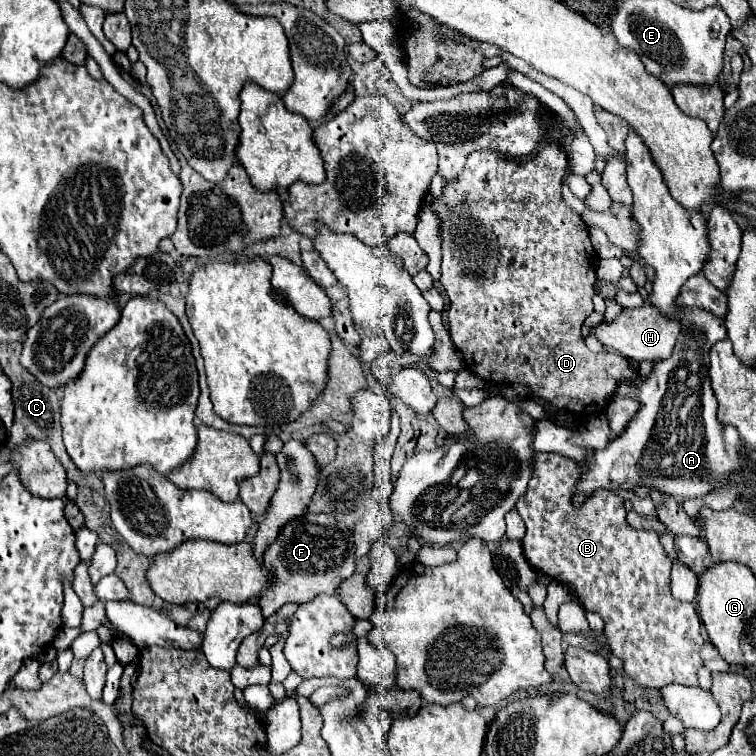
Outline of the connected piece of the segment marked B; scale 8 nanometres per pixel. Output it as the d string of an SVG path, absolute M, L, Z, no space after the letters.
M537 452L535 454L535 460L533 460L533 476L529 480L529 486L527 486L527 492L525 496L519 498L517 502L517 512L519 516L525 520L525 526L527 526L527 534L523 538L523 552L525 552L525 558L529 560L529 564L533 568L537 568L539 572L551 576L553 580L559 580L563 582L565 586L569 586L581 600L583 608L585 610L593 610L597 614L603 616L605 620L605 636L607 636L607 642L611 646L611 652L615 656L619 656L623 660L623 668L625 672L641 686L641 688L663 688L667 684L683 684L683 686L697 686L697 670L703 666L703 660L699 656L699 650L701 650L701 644L705 642L705 632L701 630L701 620L699 620L699 614L697 614L697 608L691 604L691 602L679 602L671 596L669 592L669 576L671 576L671 560L669 556L665 554L661 542L659 542L659 534L653 532L653 530L635 530L627 524L625 520L625 506L623 506L623 500L609 492L609 490L597 490L581 508L573 508L571 506L571 494L575 492L575 486L579 482L579 464L577 462L571 462L569 458L563 458L561 454L547 454L547 452Z

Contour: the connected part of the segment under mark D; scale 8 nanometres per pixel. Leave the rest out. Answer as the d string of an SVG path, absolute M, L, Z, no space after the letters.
M547 142L539 148L539 152L527 160L513 160L513 158L505 158L499 156L493 150L479 150L479 152L471 152L471 156L467 156L467 162L463 166L463 172L459 174L457 180L451 180L443 186L441 198L431 202L431 212L441 220L439 232L441 232L441 284L451 300L449 306L449 326L451 326L451 340L453 344L459 348L459 352L463 354L465 366L469 372L477 374L481 380L485 380L487 384L513 384L513 382L521 382L527 384L531 388L533 396L539 396L541 400L551 402L555 408L565 408L571 412L581 414L581 408L587 408L589 412L601 412L611 394L617 390L619 382L623 380L633 380L637 374L635 370L629 366L629 362L615 352L601 352L601 354L593 354L591 350L587 350L585 340L581 338L581 326L585 322L585 318L593 312L593 294L595 294L595 270L599 264L599 256L595 254L591 240L589 240L589 232L585 222L579 218L579 214L575 214L563 200L561 194L561 184L563 184L563 174L569 166L569 158L567 152L555 144L555 142Z

